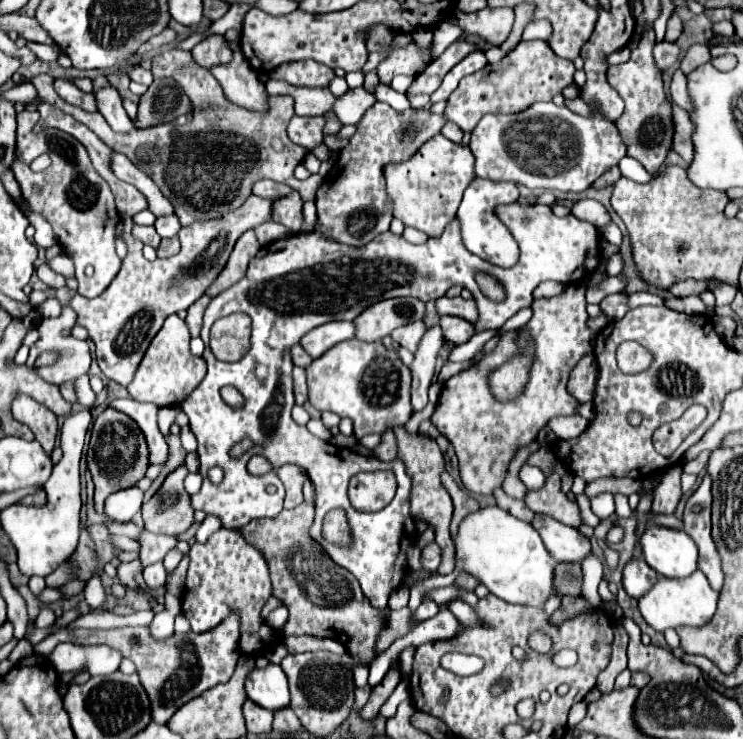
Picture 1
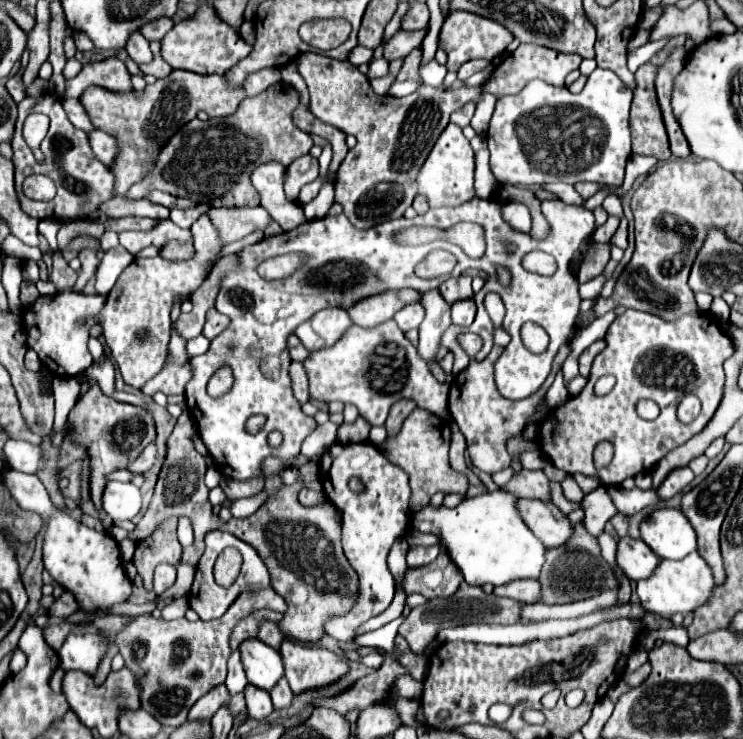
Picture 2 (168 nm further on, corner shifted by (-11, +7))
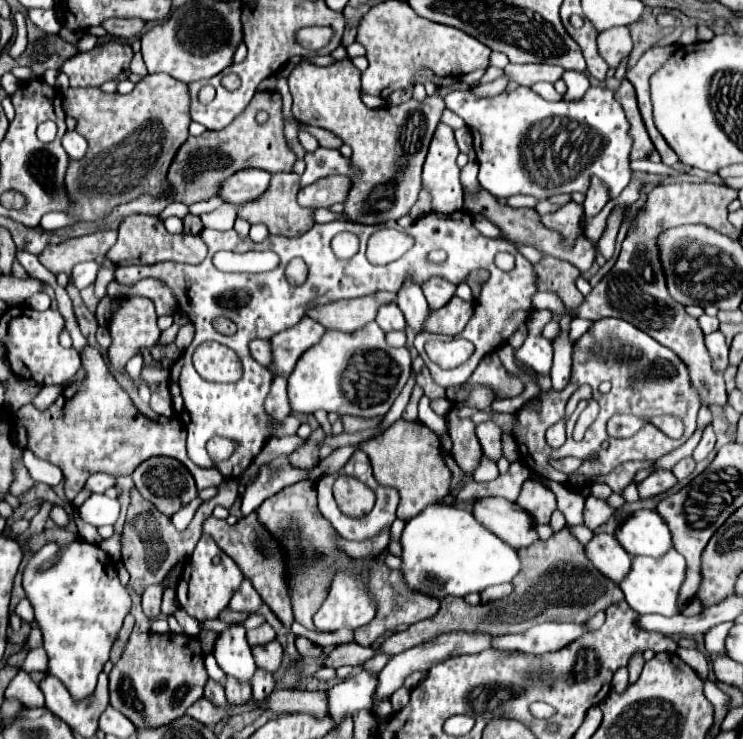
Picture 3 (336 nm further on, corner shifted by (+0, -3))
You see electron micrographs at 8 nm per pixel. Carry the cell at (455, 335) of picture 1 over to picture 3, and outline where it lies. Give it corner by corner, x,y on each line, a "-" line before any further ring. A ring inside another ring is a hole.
455,296
443,308
429,312
429,318
425,320
427,332
457,336
463,332
471,316
473,316
473,304

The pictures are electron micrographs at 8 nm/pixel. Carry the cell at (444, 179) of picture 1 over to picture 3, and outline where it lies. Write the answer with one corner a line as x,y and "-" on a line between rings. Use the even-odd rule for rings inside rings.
439,122
423,166
423,188
431,190
431,210
451,214
463,208
463,190
457,166
459,148
453,128

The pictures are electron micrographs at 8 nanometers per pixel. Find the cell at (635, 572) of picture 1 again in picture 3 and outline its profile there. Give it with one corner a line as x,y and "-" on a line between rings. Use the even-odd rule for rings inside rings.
605,532
595,534
585,544
585,554
593,562
593,566
613,582
619,582
631,568
631,556
623,550
615,536

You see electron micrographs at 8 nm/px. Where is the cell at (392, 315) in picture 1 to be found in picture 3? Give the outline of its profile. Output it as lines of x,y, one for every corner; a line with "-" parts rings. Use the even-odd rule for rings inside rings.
375,292
365,298
353,298
353,300
337,300
329,302
325,306
317,306
309,310
307,316
311,316
315,322
323,324
325,328
355,332
363,328
367,322
375,320
379,306
387,302
395,302
397,294
393,292

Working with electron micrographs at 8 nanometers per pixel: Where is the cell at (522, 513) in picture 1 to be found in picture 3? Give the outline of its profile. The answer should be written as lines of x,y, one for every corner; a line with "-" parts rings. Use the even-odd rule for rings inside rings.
483,456
481,458
481,462
479,462
479,466
477,466
477,470
473,472
473,478
477,482
487,482
494,480
499,476
499,470
494,461
489,460
487,456

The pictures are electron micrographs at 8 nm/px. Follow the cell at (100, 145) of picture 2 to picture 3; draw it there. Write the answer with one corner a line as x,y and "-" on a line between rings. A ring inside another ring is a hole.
67,130
63,134
63,138
61,138
61,144
63,144
65,152
69,154
69,158
75,158
75,160
77,158
83,158
85,152
87,152
85,138
79,132
75,132
75,130

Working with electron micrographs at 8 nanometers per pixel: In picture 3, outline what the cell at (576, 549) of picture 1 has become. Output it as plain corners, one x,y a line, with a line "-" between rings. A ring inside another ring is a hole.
477,498
473,502
473,516
477,522
483,522
487,530
499,536
513,548
531,546
537,542
535,526
517,504
503,498

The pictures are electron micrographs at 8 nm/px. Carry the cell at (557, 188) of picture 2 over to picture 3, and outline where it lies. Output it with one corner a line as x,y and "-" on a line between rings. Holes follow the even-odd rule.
511,196
509,200
507,200
507,204
511,206
511,208
525,208
525,206
535,206
537,204
537,200
533,198
533,196

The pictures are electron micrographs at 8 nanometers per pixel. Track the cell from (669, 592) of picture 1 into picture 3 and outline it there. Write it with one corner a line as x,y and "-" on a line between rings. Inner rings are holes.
669,550
661,558
635,556
631,560
629,574
617,586
623,590
627,604
635,612
675,616
677,614
677,594
679,594
679,588
681,588
683,580
685,580
685,558
679,552

